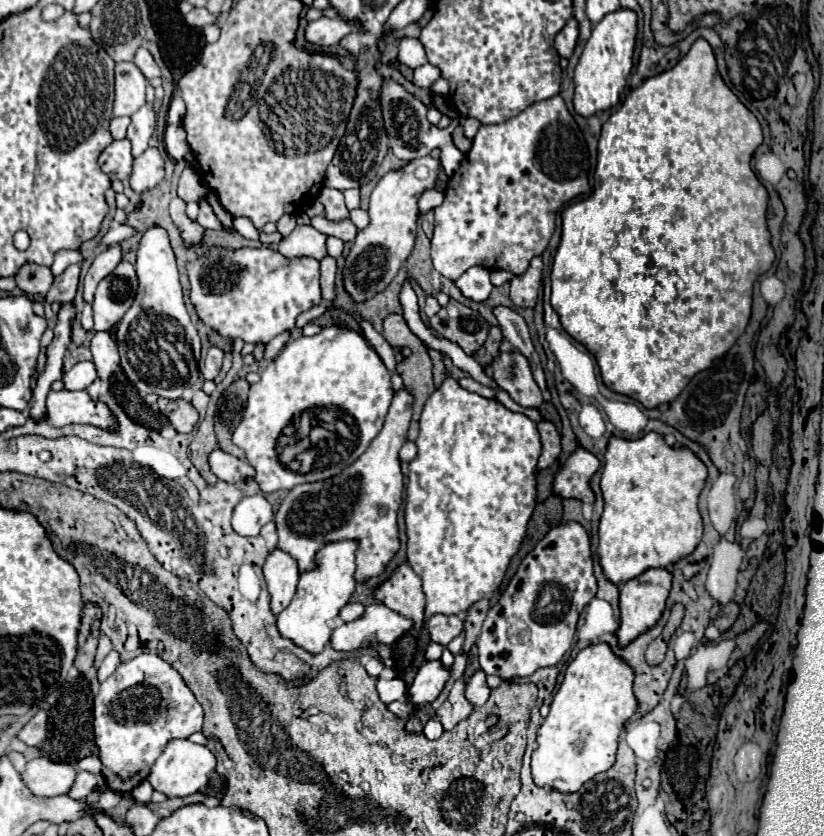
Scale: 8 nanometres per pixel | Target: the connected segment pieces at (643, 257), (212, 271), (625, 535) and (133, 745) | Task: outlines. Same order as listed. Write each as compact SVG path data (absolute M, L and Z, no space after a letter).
M696 40L690 52L668 72L642 82L634 88L618 112L614 112L602 126L598 142L598 164L594 172L594 192L576 204L570 204L562 212L562 240L552 266L552 308L560 316L562 328L596 358L600 366L602 382L624 394L644 408L656 408L678 398L688 386L690 378L710 368L710 362L726 354L738 336L744 332L750 320L752 308L752 286L760 274L764 274L774 262L774 250L770 246L770 232L766 228L768 192L750 168L754 150L762 144L762 128L756 116L732 94L716 70L716 58L706 40Z
M212 246L202 256L190 260L186 264L188 280L190 280L190 300L198 314L198 318L216 330L220 336L228 338L242 338L250 344L268 344L274 336L282 332L292 332L296 328L296 318L320 306L322 292L320 292L320 264L314 258L284 258L278 250L268 246L260 248L222 248Z
M648 432L640 440L610 438L602 468L600 488L604 509L598 532L598 558L604 576L612 584L628 582L648 568L668 568L692 554L702 538L702 518L698 512L698 496L706 482L706 466L686 448L670 448L656 432Z
M140 654L128 662L122 662L116 672L100 684L100 690L94 698L94 742L98 746L98 758L102 760L102 776L110 790L128 794L150 774L152 764L162 754L166 744L174 738L188 738L194 732L200 732L204 710L188 690L180 674L166 664L156 654Z

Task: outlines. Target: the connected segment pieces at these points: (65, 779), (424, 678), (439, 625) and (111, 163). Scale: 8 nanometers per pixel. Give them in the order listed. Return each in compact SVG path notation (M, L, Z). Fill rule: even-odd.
M44 756L34 758L26 764L22 772L24 784L36 796L60 796L70 790L74 784L76 770L70 764L58 764Z
M440 660L424 662L424 666L418 670L414 678L414 684L410 686L410 702L414 704L434 702L448 678L450 678L450 668L446 668Z
M434 614L430 616L426 624L430 638L442 646L448 646L452 638L456 638L464 630L464 622L458 616L444 616L444 614Z
M128 138L114 140L98 158L98 164L100 164L102 172L108 174L110 178L128 180L128 176L132 172L130 148L132 148L132 144L128 142Z

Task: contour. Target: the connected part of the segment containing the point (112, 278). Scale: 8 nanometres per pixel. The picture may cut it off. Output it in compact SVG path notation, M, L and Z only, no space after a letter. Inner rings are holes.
M120 262L112 274L108 274L96 290L92 310L94 310L94 330L112 330L126 310L132 306L136 296L136 270L130 262Z

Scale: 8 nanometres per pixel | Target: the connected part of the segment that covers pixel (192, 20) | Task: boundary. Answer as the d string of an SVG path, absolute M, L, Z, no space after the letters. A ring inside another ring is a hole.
M192 8L186 16L184 16L184 22L188 26L194 26L194 28L204 28L206 24L212 24L216 20L216 16L212 16L206 8Z

